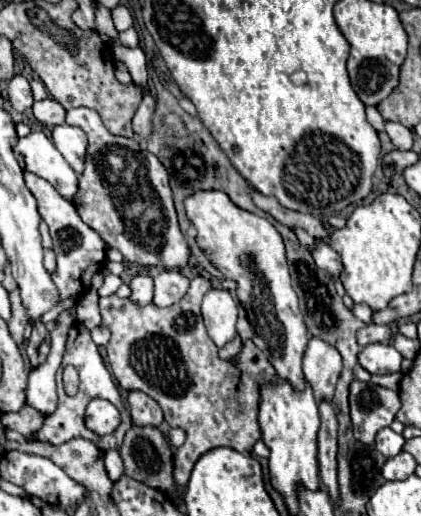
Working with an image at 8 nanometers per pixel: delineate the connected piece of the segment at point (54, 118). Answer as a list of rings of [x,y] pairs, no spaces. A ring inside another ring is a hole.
[[[43,99],[33,103],[33,115],[43,125],[63,125],[65,123],[65,107],[55,99]]]

